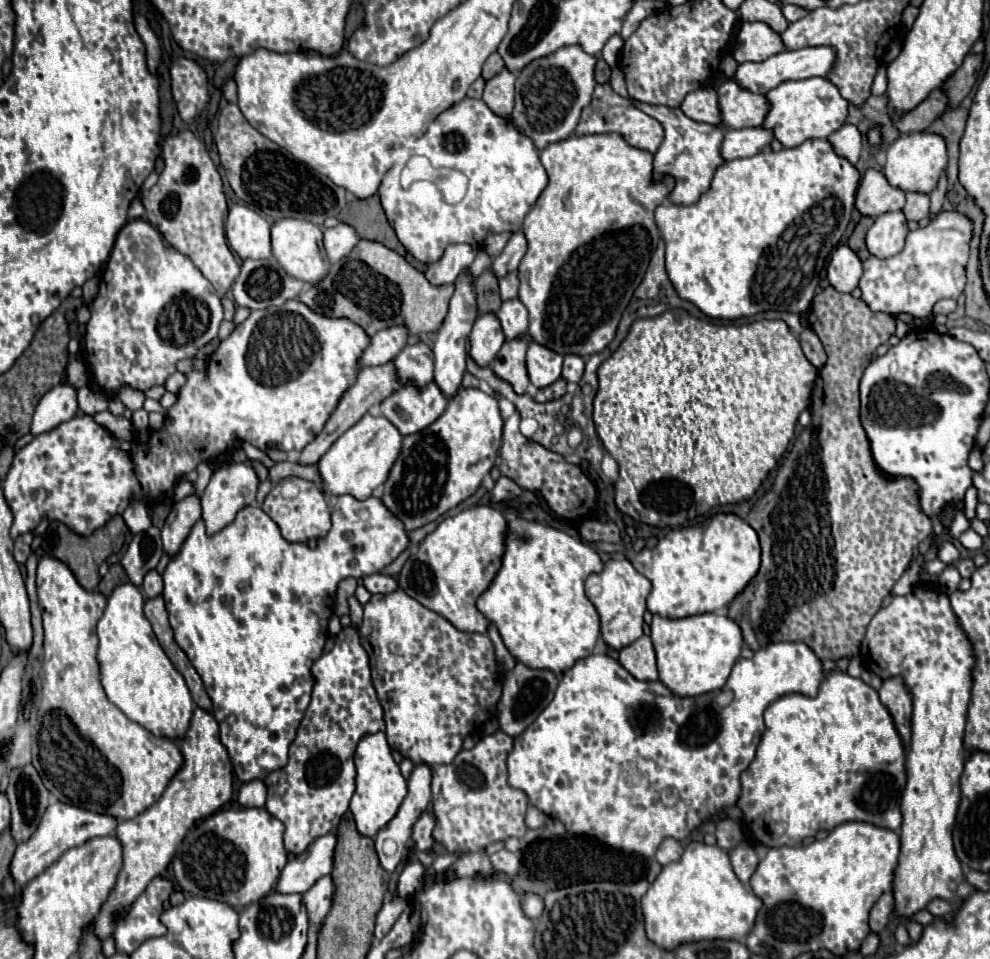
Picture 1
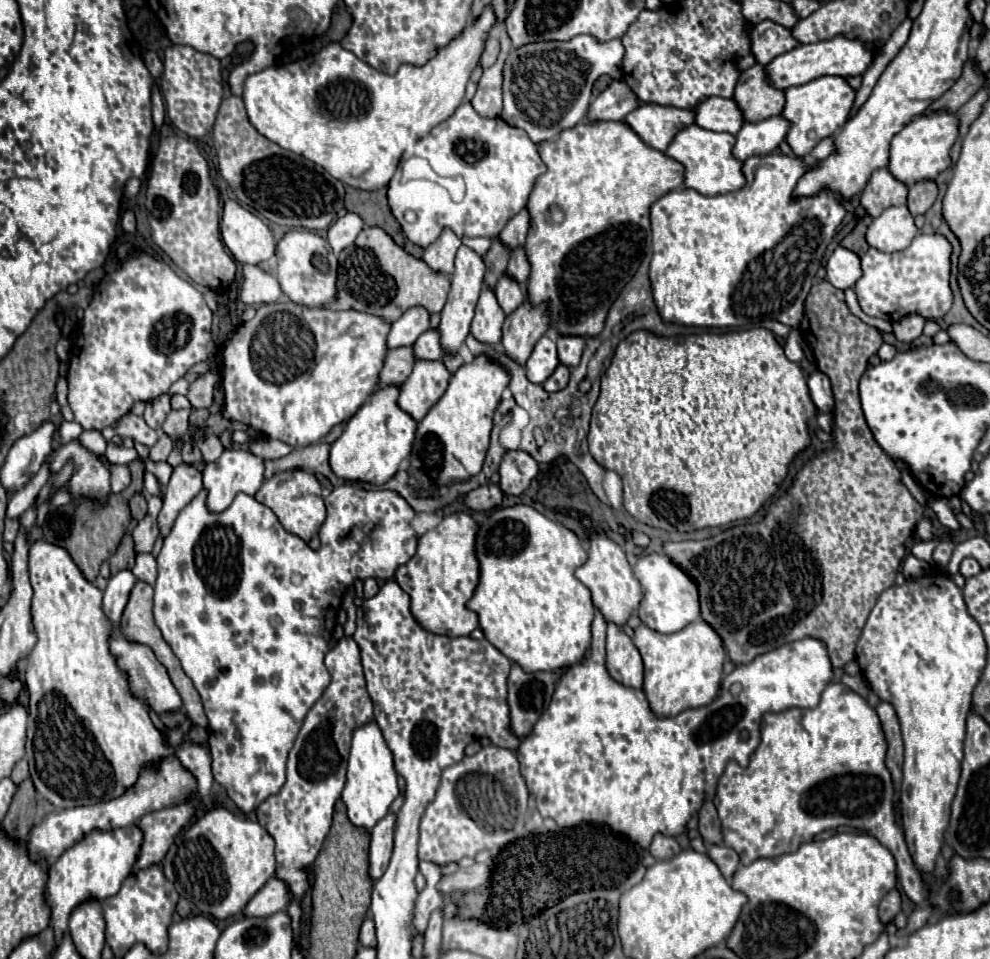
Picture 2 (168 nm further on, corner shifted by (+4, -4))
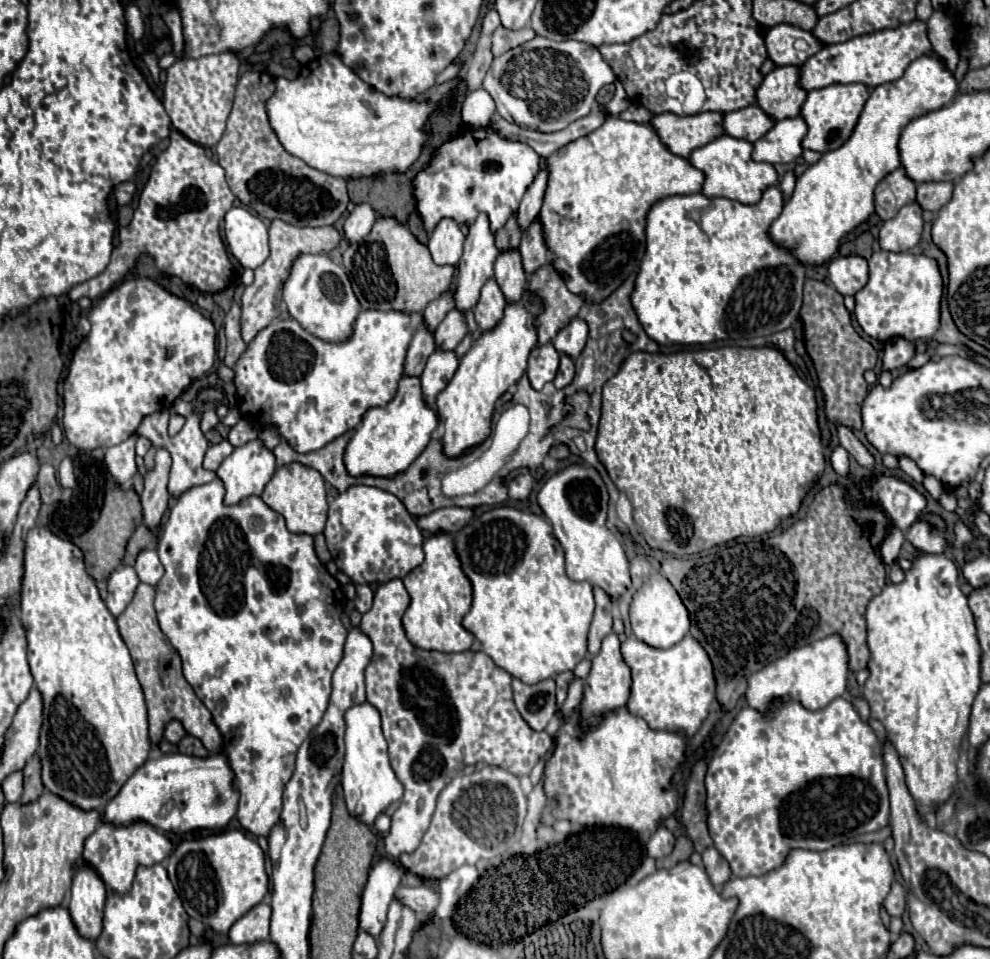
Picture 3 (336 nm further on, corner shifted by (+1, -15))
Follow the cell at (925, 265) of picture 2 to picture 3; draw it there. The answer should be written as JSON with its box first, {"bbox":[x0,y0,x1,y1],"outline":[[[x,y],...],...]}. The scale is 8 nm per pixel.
{"bbox":[854,252,942,342],"outline":[[[874,252],[868,260],[870,280],[854,296],[856,298],[856,320],[862,330],[878,340],[904,338],[908,342],[930,340],[940,326],[940,300],[942,300],[942,276],[936,260],[922,254],[894,254],[894,252]]]}

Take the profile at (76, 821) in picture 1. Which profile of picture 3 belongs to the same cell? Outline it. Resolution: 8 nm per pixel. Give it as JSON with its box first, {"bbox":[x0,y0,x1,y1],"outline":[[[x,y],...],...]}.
{"bbox":[102,752,238,832],"outline":[[[170,752],[170,754],[160,754],[154,760],[146,760],[122,786],[122,790],[114,796],[114,800],[102,810],[104,812],[104,822],[114,822],[114,824],[130,824],[134,820],[144,820],[158,830],[164,832],[190,832],[196,828],[204,830],[224,830],[228,822],[234,818],[238,810],[238,790],[234,788],[234,772],[228,764],[226,754],[210,754],[206,758],[198,756],[186,756],[180,752]]]}

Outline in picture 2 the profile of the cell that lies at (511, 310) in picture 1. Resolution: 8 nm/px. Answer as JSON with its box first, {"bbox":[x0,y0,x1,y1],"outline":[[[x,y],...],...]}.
{"bbox":[495,277,525,315],"outline":[[[501,277],[499,279],[495,295],[497,295],[497,301],[499,301],[499,305],[501,305],[505,315],[513,313],[525,301],[525,295],[523,295],[521,287],[515,281],[511,281],[509,277]]]}

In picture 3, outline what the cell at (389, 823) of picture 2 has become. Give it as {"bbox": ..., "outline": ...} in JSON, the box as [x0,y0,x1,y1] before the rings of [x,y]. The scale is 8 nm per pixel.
{"bbox":[358,858,406,938],"outline":[[[382,858],[370,870],[370,876],[360,900],[358,924],[360,924],[360,930],[370,934],[372,938],[378,938],[382,934],[388,906],[394,898],[396,888],[400,886],[400,878],[404,872],[406,870],[398,860],[388,860],[388,858]]]}

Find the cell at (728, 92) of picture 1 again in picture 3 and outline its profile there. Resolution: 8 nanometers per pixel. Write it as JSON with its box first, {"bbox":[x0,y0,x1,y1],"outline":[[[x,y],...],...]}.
{"bbox":[756,66,808,120],"outline":[[[778,66],[766,74],[756,98],[758,106],[774,120],[800,114],[808,92],[800,86],[800,66]]]}

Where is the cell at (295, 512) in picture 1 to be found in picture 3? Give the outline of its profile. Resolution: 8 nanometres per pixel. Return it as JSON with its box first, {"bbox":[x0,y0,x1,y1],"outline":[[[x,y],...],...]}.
{"bbox":[262,462,328,534],"outline":[[[292,462],[286,466],[276,468],[274,476],[266,484],[262,492],[262,500],[276,512],[280,512],[286,518],[286,526],[290,532],[298,534],[320,534],[326,524],[326,512],[328,512],[328,500],[326,500],[326,488],[324,478],[318,470],[308,468],[304,464]]]}

